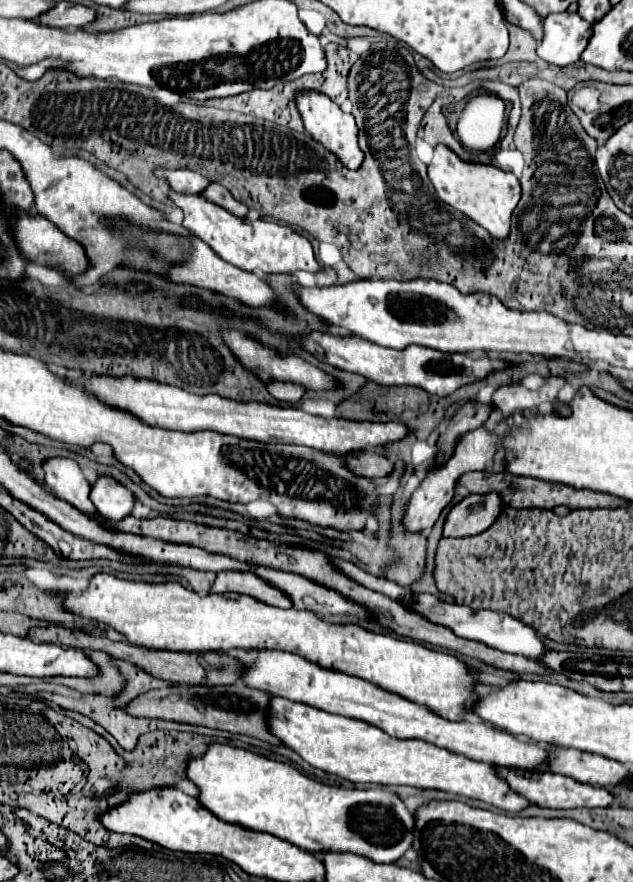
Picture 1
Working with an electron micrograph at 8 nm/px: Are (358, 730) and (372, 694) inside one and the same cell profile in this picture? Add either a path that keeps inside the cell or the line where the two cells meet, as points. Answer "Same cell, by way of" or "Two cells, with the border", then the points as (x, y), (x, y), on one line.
Two cells, with the border (310, 705), (333, 715), (342, 715), (343, 717), (365, 721), (365, 723), (375, 725), (375, 727), (382, 729), (386, 734), (397, 739), (413, 740)

